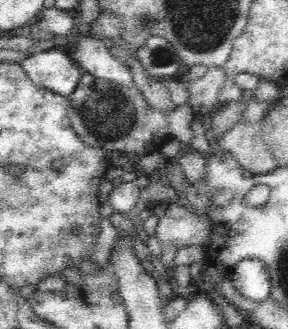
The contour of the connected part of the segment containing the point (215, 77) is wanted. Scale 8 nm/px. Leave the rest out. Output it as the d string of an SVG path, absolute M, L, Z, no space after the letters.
M209 67L201 78L189 83L188 104L195 109L195 113L209 115L216 106L221 89L227 84L225 70L221 67Z

